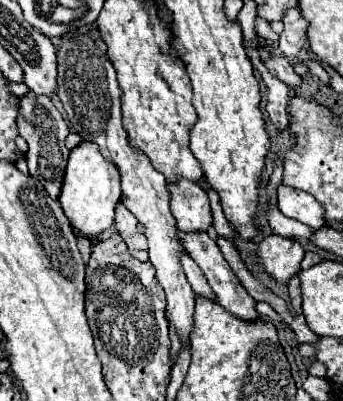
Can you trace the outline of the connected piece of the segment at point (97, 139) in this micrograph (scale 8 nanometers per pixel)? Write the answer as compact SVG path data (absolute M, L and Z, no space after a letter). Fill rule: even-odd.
M64 34L58 50L58 98L68 112L68 124L84 140L98 144L100 154L114 162L122 176L122 204L138 218L146 228L144 236L150 246L150 262L156 268L156 278L166 292L168 306L166 318L170 328L178 334L184 348L190 350L190 332L194 324L194 296L184 280L184 270L180 266L178 254L184 250L176 238L174 216L170 212L170 194L166 190L166 178L152 168L150 160L130 144L128 130L122 124L120 112L120 88L116 82L116 70L110 60L102 60L94 40L86 34Z

